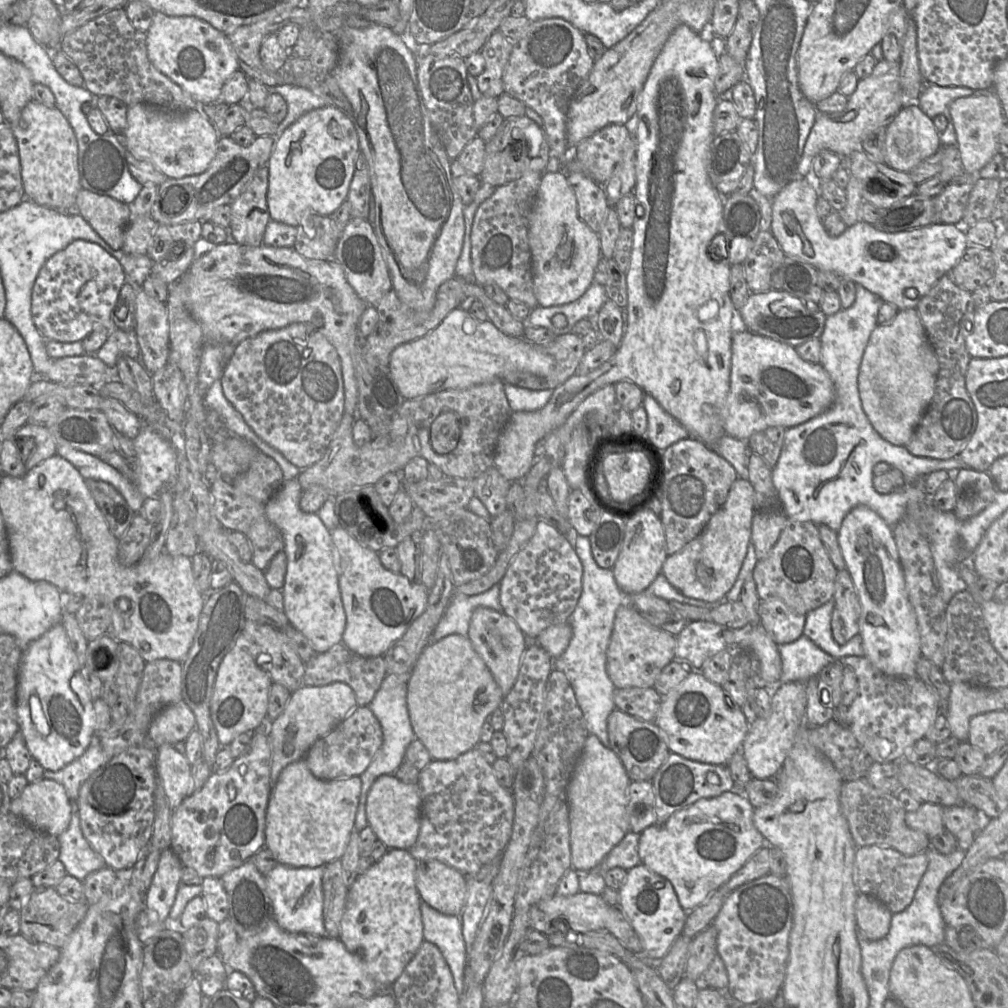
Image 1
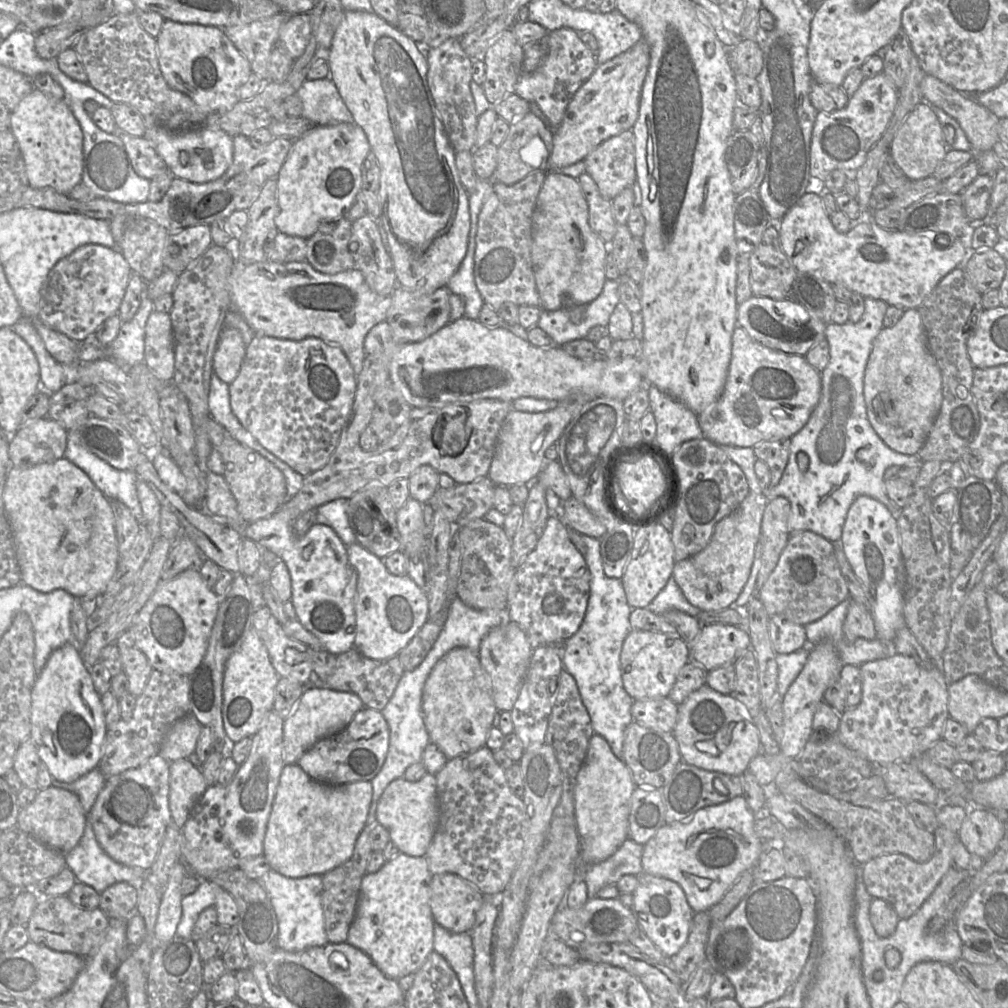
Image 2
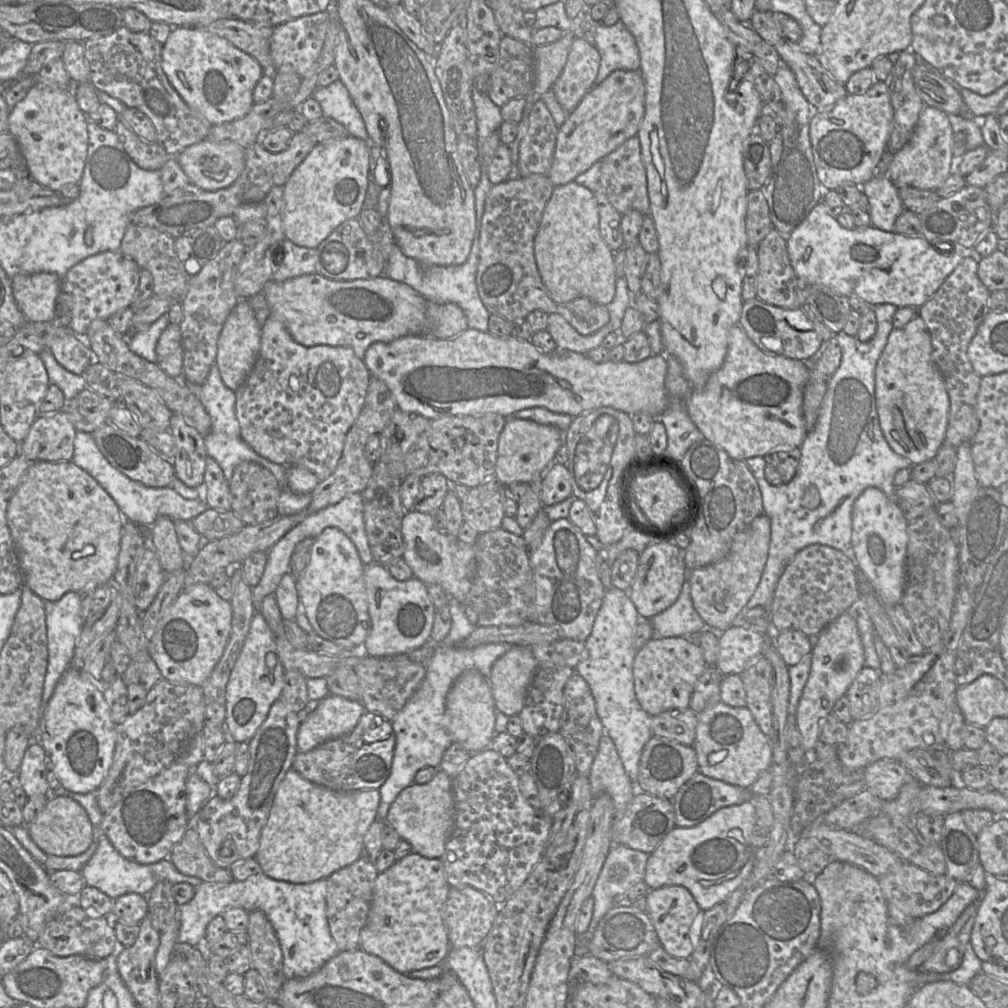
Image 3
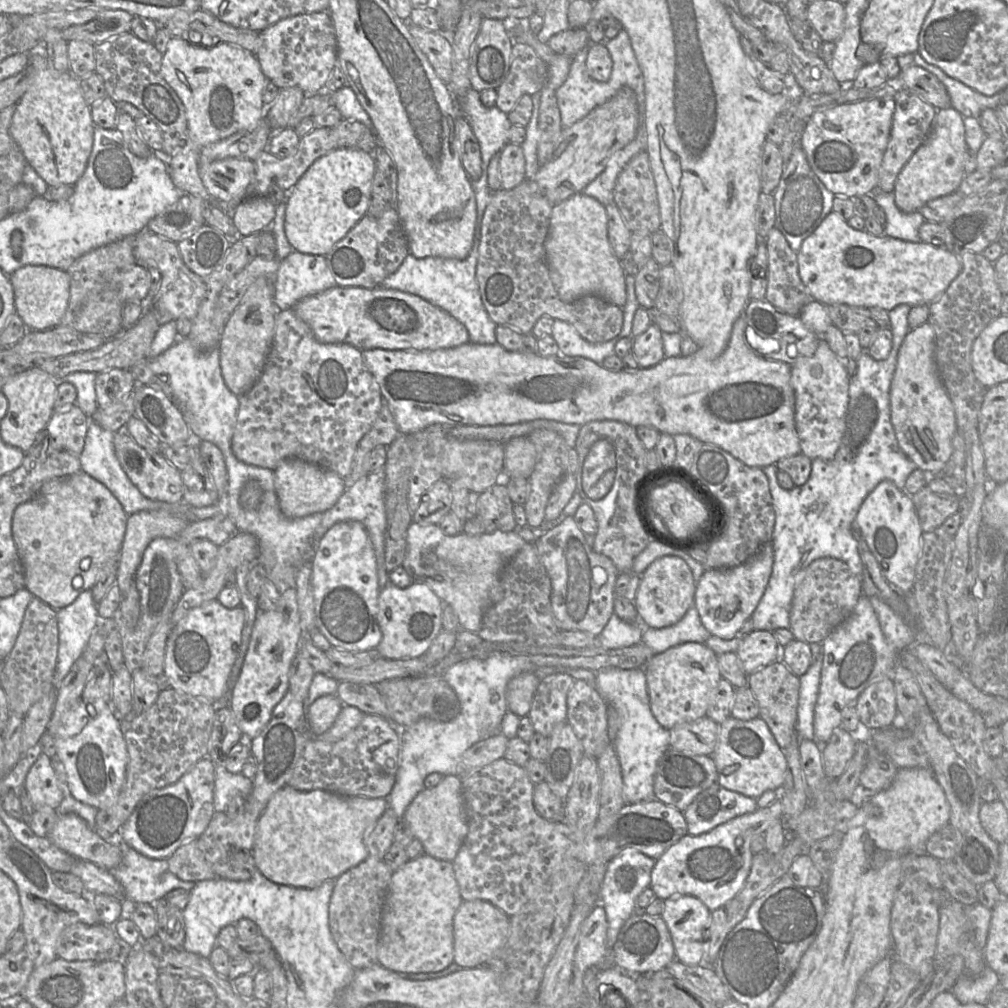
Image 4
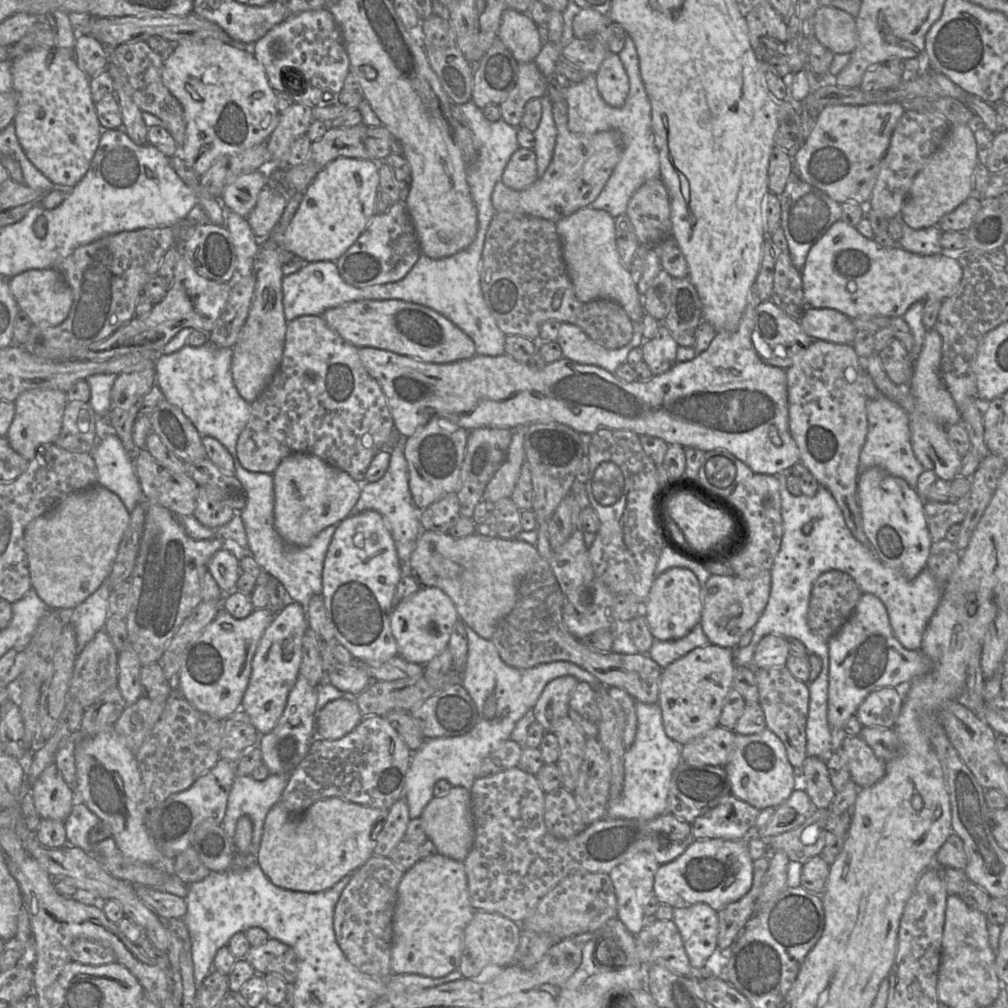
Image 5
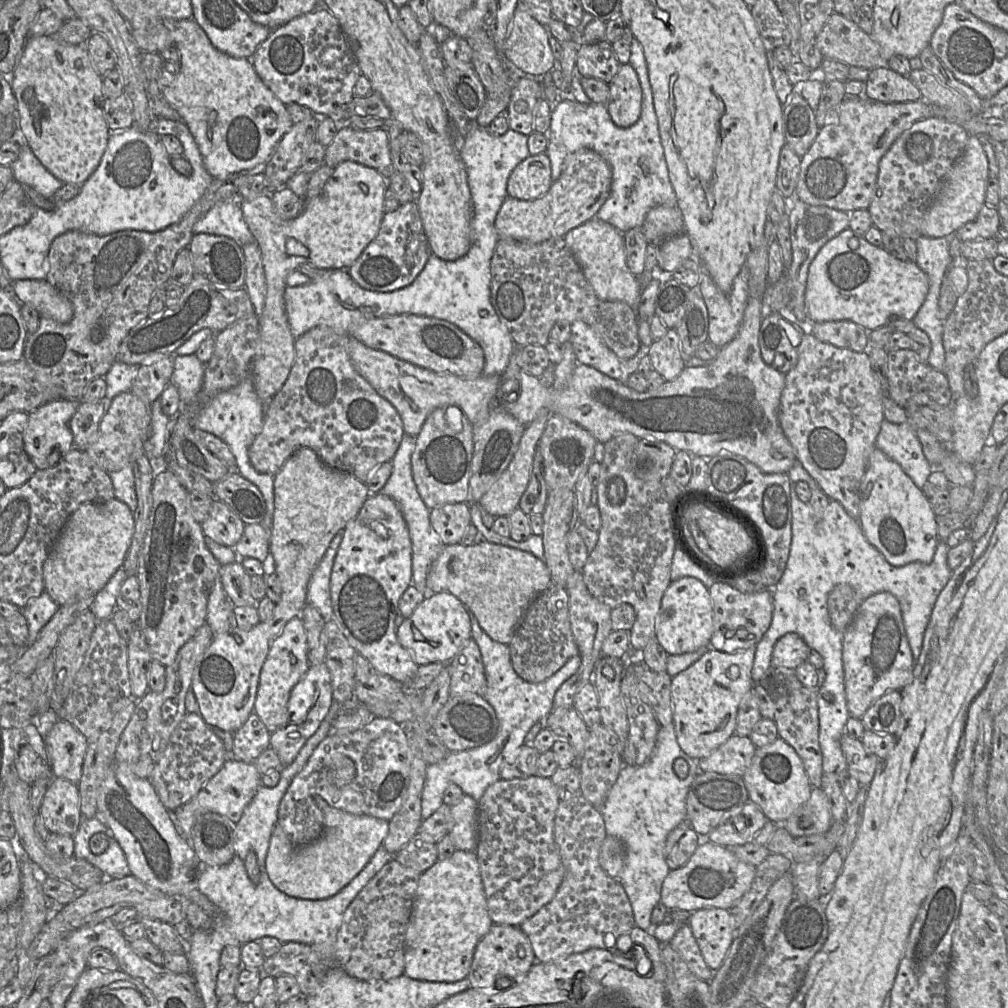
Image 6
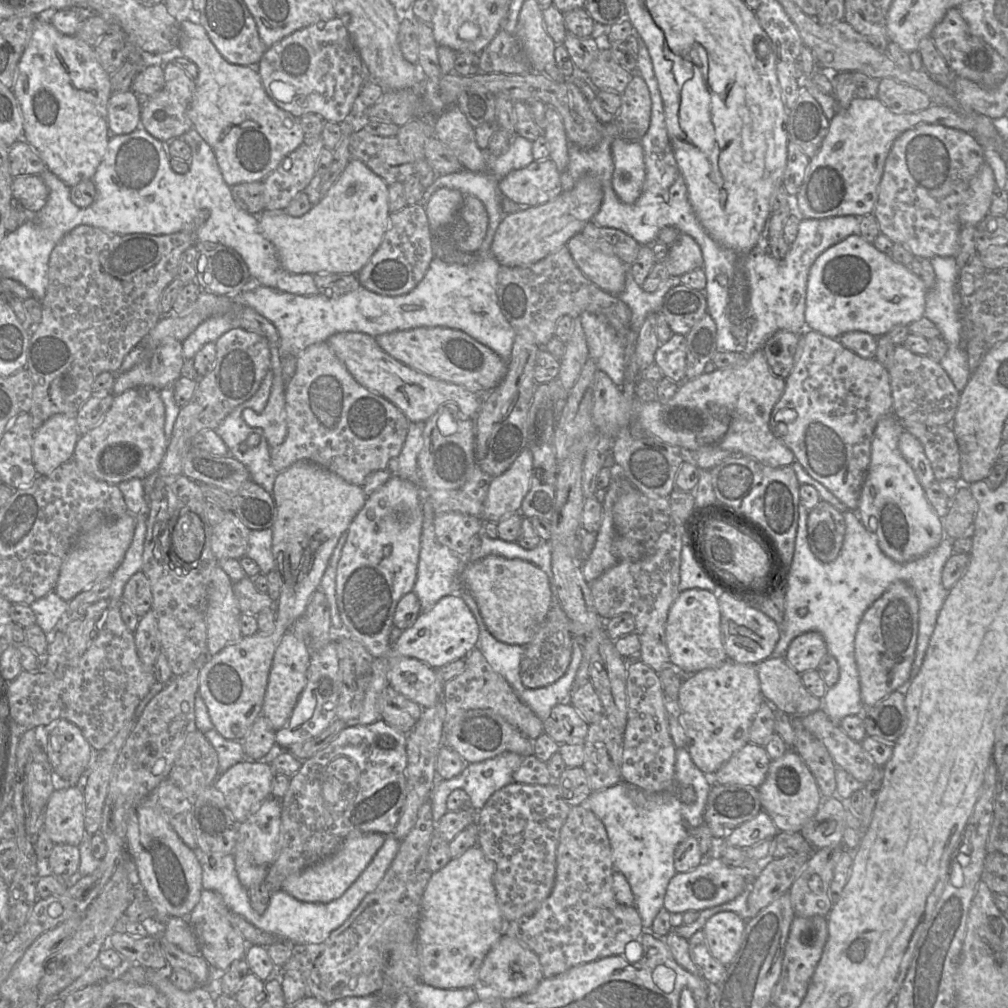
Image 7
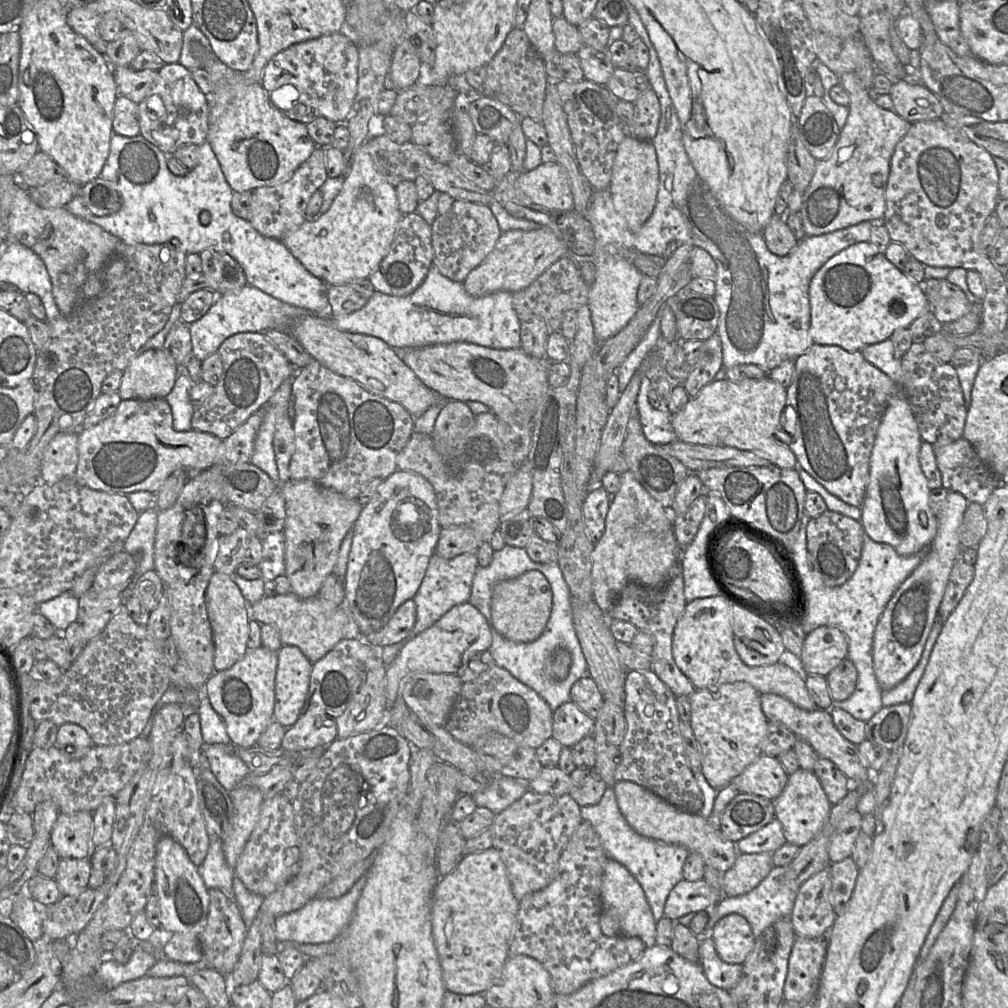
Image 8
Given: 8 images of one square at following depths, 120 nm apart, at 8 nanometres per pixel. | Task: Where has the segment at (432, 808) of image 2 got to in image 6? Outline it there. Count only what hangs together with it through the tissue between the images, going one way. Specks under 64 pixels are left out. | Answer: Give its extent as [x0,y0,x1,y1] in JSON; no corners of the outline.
[448,794,478,851]

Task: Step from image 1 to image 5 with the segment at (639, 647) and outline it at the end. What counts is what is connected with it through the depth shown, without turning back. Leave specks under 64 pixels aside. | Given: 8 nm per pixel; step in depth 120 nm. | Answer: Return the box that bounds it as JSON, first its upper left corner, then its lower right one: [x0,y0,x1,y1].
[658,644,733,746]

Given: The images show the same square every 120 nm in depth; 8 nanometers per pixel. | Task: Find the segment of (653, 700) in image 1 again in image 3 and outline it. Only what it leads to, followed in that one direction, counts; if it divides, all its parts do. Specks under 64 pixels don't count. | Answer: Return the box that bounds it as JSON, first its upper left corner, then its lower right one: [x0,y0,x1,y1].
[651,708,698,746]

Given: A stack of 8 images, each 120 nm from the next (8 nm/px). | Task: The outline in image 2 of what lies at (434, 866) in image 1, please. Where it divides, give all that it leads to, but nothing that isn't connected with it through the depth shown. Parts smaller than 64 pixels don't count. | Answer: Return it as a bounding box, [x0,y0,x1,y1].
[430,873,484,933]

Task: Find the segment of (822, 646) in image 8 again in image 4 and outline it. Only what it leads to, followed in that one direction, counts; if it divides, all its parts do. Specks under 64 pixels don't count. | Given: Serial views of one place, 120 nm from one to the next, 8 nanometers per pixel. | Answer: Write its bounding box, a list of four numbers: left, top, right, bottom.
[736,630,781,675]

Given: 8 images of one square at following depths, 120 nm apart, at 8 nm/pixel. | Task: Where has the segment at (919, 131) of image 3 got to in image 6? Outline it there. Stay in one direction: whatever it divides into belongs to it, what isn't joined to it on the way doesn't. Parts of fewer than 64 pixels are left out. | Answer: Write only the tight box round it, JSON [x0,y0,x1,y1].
[921,135,989,238]

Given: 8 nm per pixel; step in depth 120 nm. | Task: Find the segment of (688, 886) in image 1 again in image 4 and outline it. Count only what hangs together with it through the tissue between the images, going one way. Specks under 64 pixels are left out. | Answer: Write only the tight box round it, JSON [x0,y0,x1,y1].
[650,797,782,910]

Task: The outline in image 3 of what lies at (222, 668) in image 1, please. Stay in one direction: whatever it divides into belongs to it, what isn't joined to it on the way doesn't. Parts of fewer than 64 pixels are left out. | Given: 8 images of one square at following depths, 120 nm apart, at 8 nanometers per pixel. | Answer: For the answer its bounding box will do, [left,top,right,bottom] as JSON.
[225,612,284,743]

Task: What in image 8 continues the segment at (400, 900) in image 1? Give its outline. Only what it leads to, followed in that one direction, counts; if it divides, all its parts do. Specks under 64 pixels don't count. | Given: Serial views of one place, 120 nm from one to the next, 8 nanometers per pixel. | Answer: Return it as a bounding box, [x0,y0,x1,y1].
[431,848,519,994]

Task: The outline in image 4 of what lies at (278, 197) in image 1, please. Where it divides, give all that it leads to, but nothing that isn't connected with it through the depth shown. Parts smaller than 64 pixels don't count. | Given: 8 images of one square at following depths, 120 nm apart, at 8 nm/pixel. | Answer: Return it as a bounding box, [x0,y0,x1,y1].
[284,147,373,256]

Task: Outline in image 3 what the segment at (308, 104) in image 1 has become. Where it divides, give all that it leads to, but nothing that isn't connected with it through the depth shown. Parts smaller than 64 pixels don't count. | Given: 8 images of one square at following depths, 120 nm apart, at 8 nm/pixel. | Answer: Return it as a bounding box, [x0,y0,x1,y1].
[311,80,370,142]

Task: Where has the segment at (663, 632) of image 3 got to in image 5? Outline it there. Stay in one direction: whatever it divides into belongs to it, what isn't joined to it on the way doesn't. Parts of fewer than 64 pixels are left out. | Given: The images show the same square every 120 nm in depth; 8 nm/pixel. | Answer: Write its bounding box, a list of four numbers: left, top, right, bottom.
[647,622,710,669]

